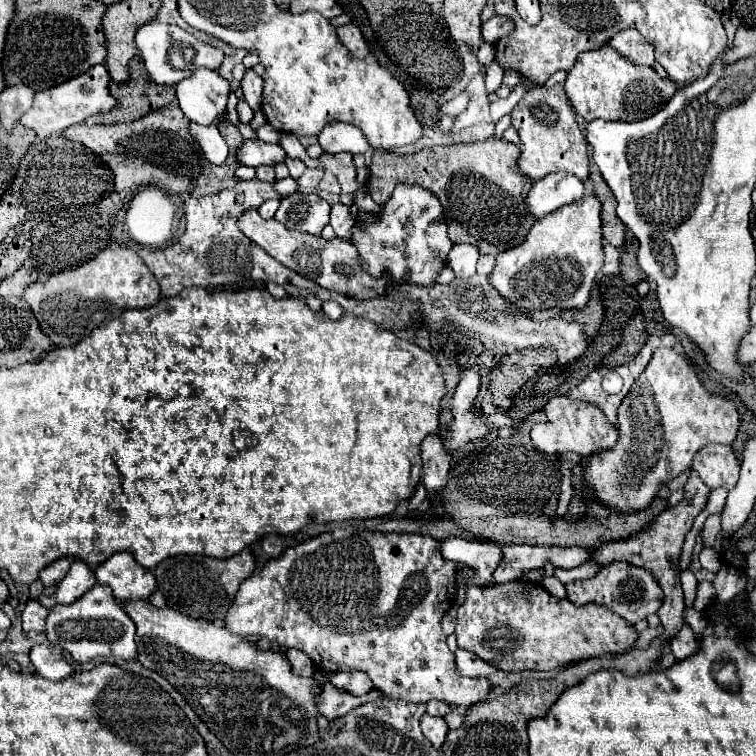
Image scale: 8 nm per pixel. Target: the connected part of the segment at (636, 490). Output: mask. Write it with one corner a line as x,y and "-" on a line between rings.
656,349
650,365
638,379
638,389
624,397
618,407
618,443
612,449
602,453
582,457
580,465
584,467
586,487
592,491
594,499
602,505
614,509
616,513
636,513
654,501
660,487
666,481
678,477
686,469
690,469
692,457
708,443
724,443
730,445
738,431
738,411
736,407
724,399
708,393
698,379
694,365
688,361
684,351
676,349

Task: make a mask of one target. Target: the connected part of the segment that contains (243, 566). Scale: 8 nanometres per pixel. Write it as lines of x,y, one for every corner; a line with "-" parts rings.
242,549
230,559
212,559
204,555
178,555
158,563
154,577
158,581
158,591
166,597
170,609
180,611
192,619
224,619
228,607
232,605
234,593
238,591
240,583
250,577
254,571
254,557
250,549

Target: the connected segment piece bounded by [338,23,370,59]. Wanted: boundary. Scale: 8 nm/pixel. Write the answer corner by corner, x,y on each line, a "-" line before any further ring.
348,23
348,25
344,25
344,27
338,27
338,37
340,37
340,41
344,43
344,47
346,47
354,57
362,59
362,57
366,57
366,55
370,53
370,49
368,49
368,45
366,45
360,29
358,29
354,23

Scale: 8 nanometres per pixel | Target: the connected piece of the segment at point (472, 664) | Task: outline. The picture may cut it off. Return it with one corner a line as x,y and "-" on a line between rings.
464,649
456,651
456,667
458,667
458,673
468,675
468,677
490,677
492,673
498,671
496,667
482,661
478,655

